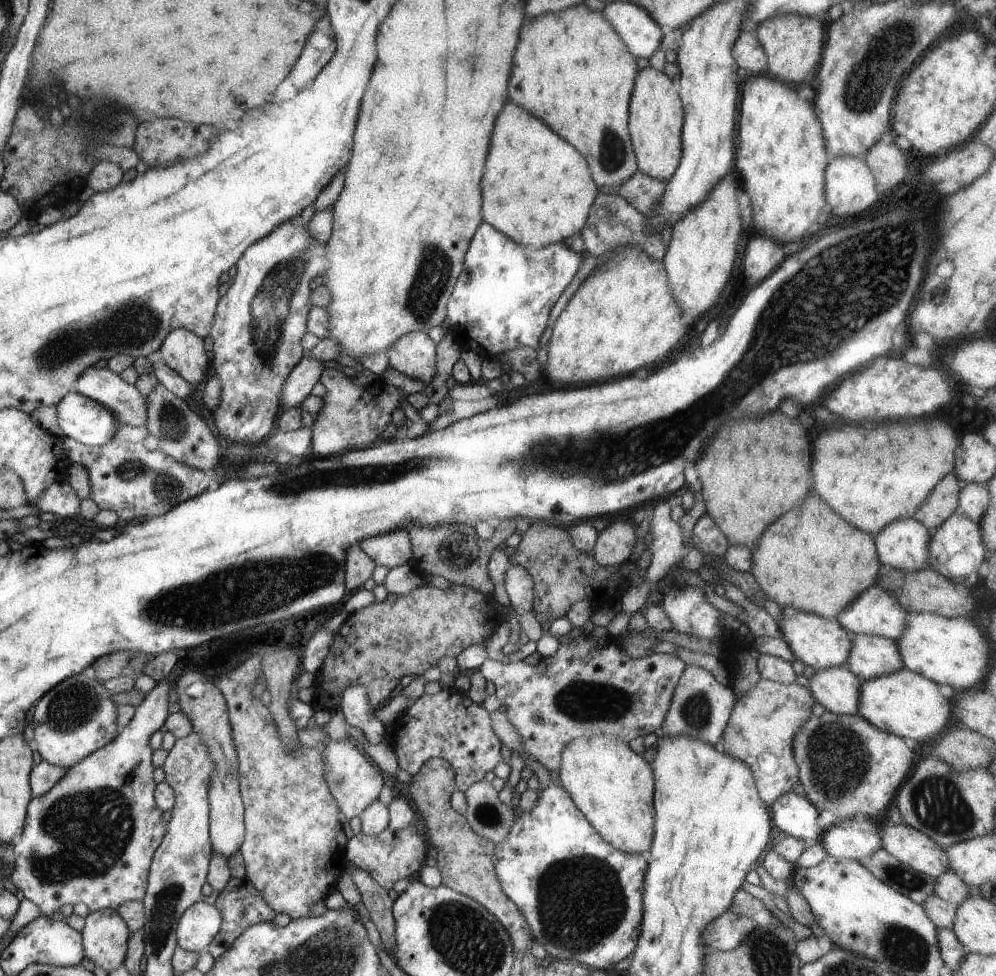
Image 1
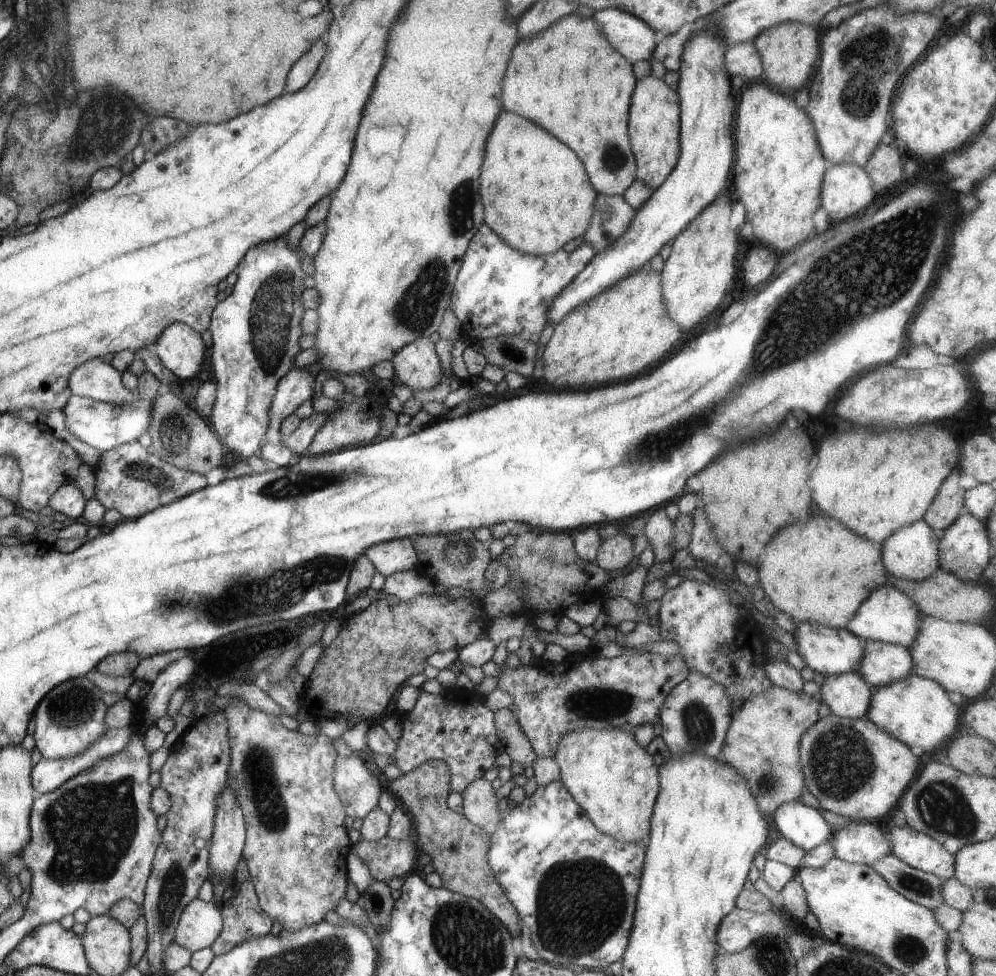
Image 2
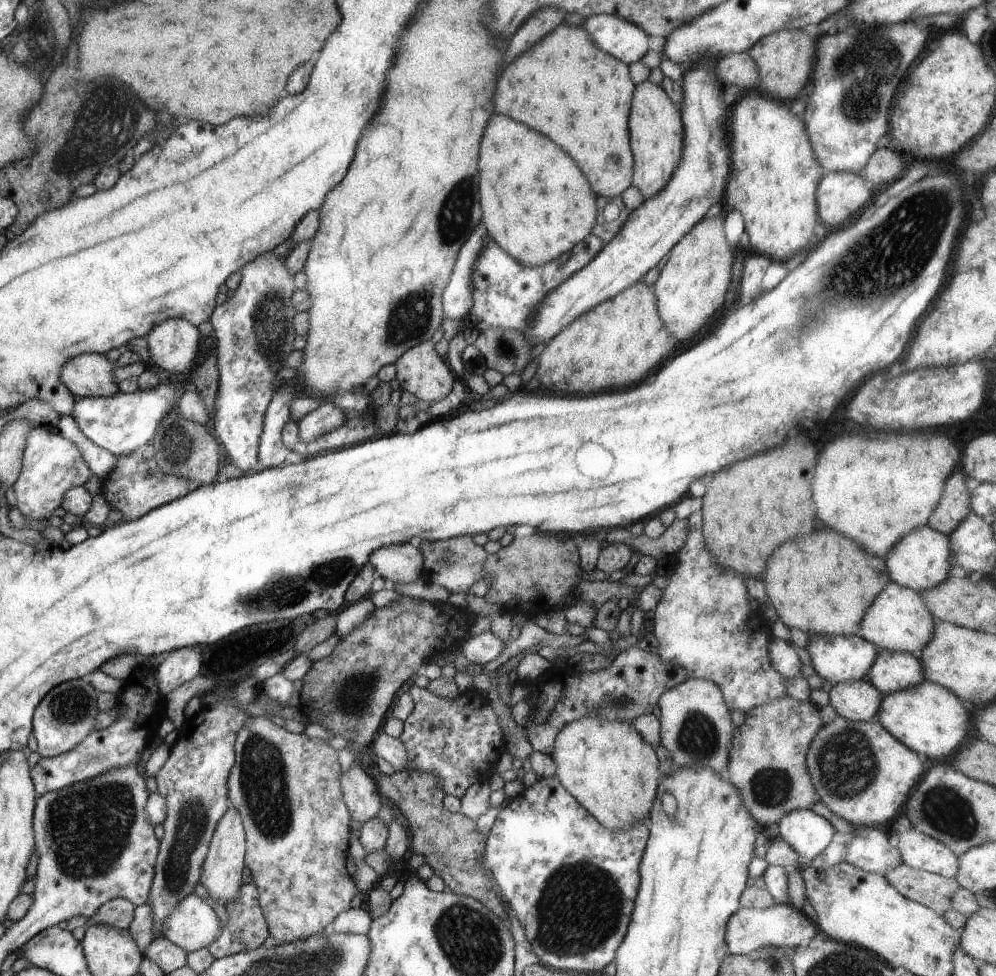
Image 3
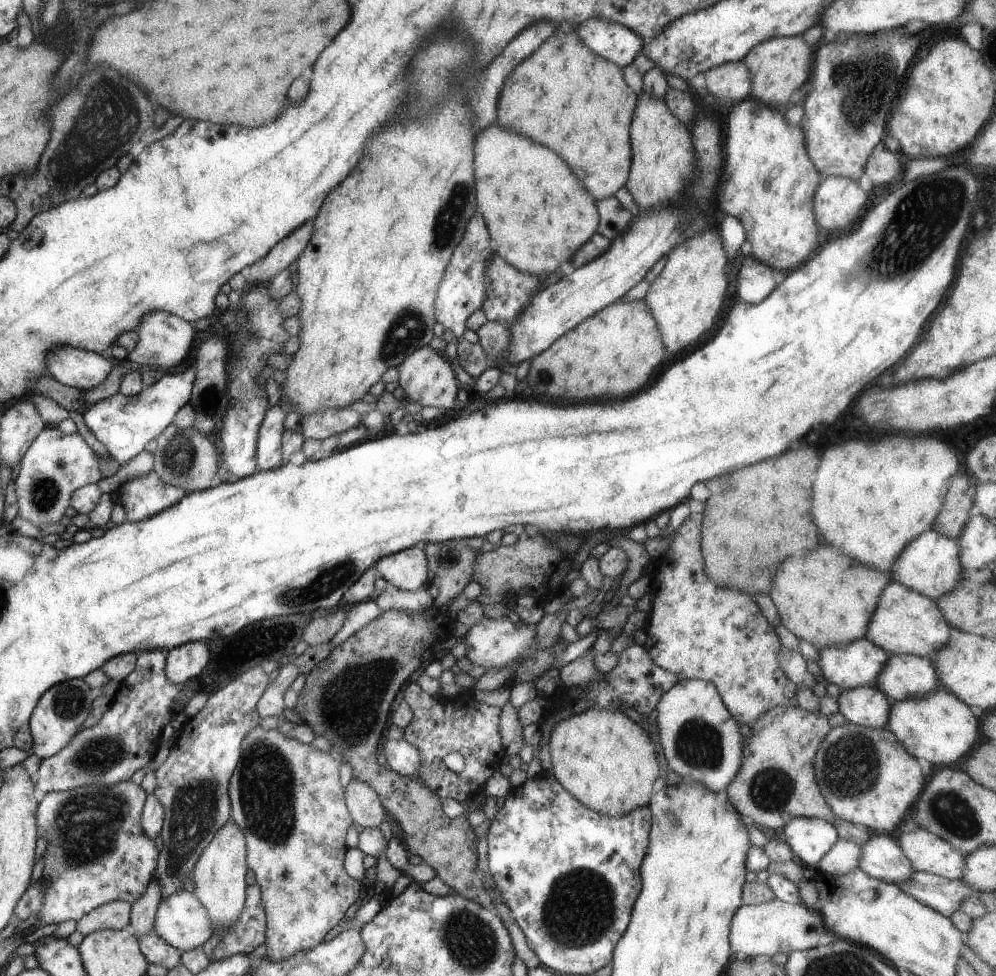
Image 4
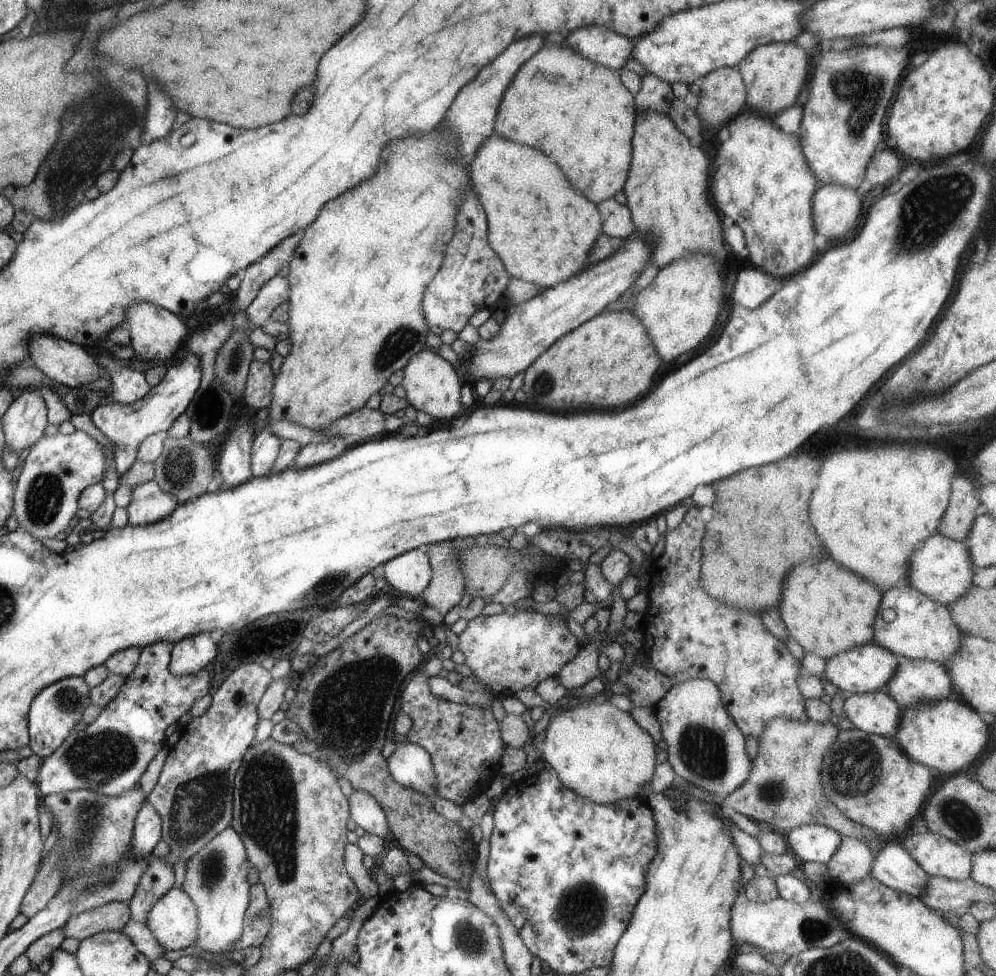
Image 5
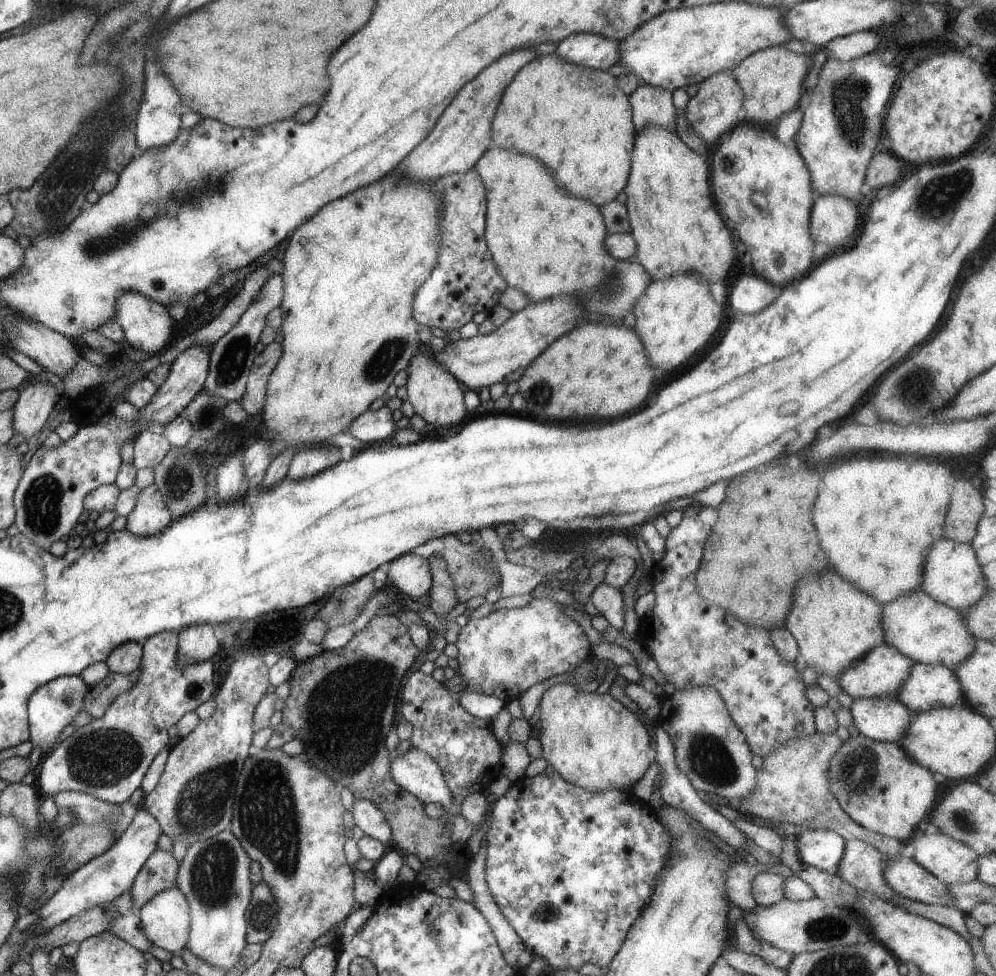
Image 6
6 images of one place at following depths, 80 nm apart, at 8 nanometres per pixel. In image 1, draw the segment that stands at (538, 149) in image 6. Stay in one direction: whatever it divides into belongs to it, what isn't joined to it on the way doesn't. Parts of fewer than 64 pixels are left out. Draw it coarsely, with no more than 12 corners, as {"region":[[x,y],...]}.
{"region":[[604,13],[526,20],[508,96],[588,160],[639,169],[638,71]]}

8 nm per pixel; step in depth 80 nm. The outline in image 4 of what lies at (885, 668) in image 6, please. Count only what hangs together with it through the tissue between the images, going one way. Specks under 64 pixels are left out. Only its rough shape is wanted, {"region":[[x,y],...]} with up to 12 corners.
{"region":[[866,637],[819,650],[842,691],[876,685],[890,656]]}

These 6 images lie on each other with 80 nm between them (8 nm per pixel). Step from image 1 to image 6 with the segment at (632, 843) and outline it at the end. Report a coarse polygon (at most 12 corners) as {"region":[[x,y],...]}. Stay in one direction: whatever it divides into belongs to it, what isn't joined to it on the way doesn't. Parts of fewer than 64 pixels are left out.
{"region":[[554,684],[541,756],[588,792],[630,790],[650,730],[612,695]]}

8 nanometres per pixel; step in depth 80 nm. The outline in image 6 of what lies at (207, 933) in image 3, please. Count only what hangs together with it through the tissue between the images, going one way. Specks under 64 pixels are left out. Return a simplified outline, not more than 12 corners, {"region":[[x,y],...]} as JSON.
{"region":[[178,886],[138,914],[154,946],[188,945],[190,902]]}

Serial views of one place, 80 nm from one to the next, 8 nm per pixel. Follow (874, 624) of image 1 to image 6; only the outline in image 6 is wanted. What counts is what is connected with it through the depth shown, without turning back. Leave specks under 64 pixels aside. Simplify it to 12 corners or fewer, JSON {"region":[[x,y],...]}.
{"region":[[916,589],[882,605],[883,640],[915,663],[975,651],[959,610]]}

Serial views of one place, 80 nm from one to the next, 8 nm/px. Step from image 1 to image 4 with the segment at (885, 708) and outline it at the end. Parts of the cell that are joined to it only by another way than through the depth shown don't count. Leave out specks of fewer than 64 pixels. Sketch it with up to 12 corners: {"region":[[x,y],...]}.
{"region":[[945,689],[893,701],[887,729],[926,766],[952,766],[979,719]]}

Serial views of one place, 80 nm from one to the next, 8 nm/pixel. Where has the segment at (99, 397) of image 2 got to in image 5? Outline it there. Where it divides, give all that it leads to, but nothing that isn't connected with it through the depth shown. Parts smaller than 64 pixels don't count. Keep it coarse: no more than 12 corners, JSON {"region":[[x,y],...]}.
{"region":[[52,335],[29,340],[29,358],[74,389],[103,377],[80,345]]}

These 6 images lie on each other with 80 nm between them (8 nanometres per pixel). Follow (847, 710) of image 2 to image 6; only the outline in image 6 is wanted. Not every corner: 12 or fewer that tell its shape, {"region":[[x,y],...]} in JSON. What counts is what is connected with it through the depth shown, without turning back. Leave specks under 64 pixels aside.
{"region":[[895,696],[854,699],[859,734],[899,743],[914,715]]}

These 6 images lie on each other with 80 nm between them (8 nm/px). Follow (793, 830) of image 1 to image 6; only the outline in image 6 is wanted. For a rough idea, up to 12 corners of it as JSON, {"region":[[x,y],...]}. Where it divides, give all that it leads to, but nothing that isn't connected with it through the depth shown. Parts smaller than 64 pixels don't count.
{"region":[[831,830],[795,838],[804,865],[837,875],[845,838]]}

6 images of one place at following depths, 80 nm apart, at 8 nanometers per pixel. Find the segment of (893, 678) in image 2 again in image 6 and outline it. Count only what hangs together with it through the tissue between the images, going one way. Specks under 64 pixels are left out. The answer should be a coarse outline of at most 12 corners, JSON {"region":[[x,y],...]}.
{"region":[[914,663],[895,697],[911,713],[966,705],[947,666]]}

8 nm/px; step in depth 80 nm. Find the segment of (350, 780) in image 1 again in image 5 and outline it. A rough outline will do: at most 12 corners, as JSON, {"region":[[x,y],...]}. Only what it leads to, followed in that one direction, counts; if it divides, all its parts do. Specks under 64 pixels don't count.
{"region":[[354,789],[350,816],[366,833],[390,837],[383,808]]}

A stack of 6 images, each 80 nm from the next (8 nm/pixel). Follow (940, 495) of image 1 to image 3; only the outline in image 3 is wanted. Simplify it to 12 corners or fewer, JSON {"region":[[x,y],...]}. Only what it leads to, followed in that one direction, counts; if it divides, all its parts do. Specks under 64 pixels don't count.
{"region":[[960,470],[946,479],[928,517],[948,536],[971,512],[971,492]]}

